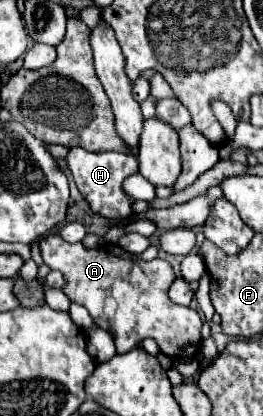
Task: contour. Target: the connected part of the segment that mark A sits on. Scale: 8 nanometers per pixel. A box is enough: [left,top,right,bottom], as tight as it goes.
[40,236,202,360]

